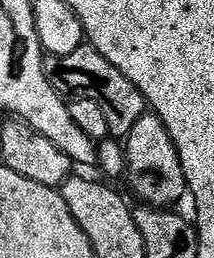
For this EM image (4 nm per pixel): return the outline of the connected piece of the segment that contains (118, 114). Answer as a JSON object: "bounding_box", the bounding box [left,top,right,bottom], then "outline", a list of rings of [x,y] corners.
{"bounding_box":[43,46,148,137],"outline":[[[84,46],[73,50],[73,54],[47,56],[43,65],[49,82],[60,96],[71,100],[93,98],[93,102],[101,102],[105,118],[109,118],[112,137],[130,136],[133,126],[137,126],[139,119],[148,111],[147,100],[141,90],[137,90],[137,86],[133,86],[133,82],[129,82],[129,78],[125,78],[125,74],[121,74],[121,70],[117,70],[117,66],[113,66],[113,62],[109,62],[109,58],[95,48]]]}

